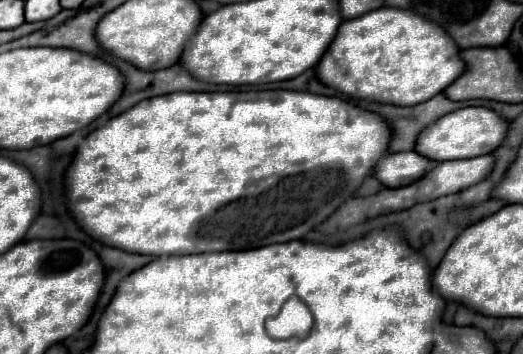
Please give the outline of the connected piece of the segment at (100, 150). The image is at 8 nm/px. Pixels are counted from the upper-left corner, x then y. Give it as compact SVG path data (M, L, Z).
M249 90L249 92L173 92L149 98L129 108L127 112L107 120L101 128L91 132L79 146L73 164L67 170L67 206L79 226L91 236L109 246L139 254L199 254L261 248L277 242L305 238L311 230L321 226L345 200L353 198L367 176L373 176L377 162L389 152L393 128L379 116L351 102L319 96L297 90Z

